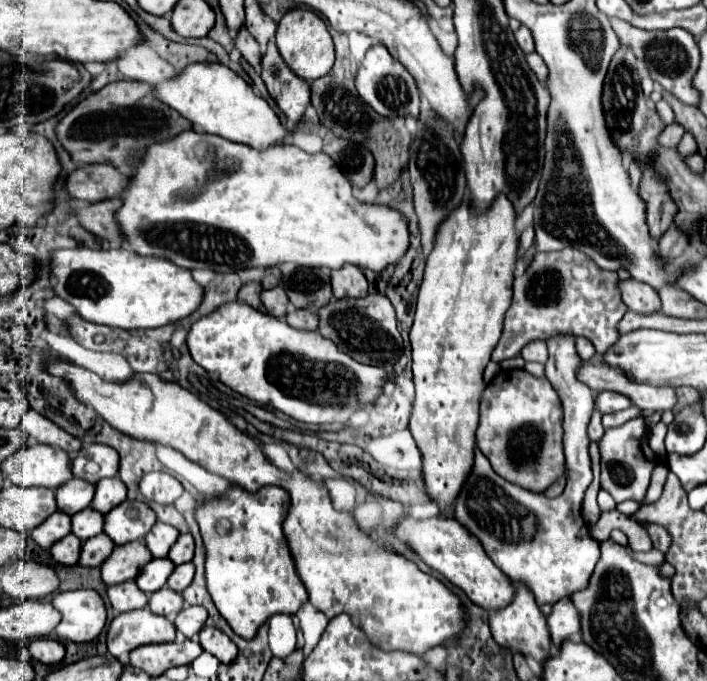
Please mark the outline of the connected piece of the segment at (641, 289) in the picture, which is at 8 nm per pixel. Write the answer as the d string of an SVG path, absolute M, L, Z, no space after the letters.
M620 279L618 289L622 295L622 301L628 305L628 309L638 313L650 313L660 309L660 299L656 289L648 287L646 283L640 283L636 279Z

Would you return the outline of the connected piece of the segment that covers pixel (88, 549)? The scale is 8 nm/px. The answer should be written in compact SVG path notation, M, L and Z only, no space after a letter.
M100 533L100 535L96 535L96 537L82 543L78 565L82 565L82 567L100 567L108 559L112 549L114 549L112 539L108 539L108 535L104 535L104 533Z

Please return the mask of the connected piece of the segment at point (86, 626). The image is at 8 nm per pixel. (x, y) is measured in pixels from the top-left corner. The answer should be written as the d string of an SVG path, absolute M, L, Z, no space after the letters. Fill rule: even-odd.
M66 591L56 593L52 599L62 621L56 625L54 635L60 641L86 643L100 635L106 623L106 607L96 591Z

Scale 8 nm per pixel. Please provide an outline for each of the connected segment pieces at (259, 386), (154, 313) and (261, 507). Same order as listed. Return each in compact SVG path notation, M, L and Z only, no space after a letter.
M238 301L226 303L224 307L200 317L190 327L186 343L192 359L206 371L216 373L226 387L262 405L272 405L300 423L348 423L348 417L358 409L358 405L376 401L386 377L380 367L356 363L318 331L292 329L282 317L266 315Z
M76 247L76 249L56 249L50 255L50 277L54 279L52 289L58 297L68 301L76 313L80 313L82 319L94 321L108 327L120 327L120 329L150 329L150 327L162 327L168 323L174 323L200 305L202 299L202 287L192 279L188 269L176 267L174 263L168 263L166 259L156 257L140 257L138 253L130 249L88 249L88 247Z
M232 485L226 493L214 497L214 499L204 499L202 505L198 505L194 517L200 527L200 535L204 541L206 549L206 565L204 565L204 575L206 575L206 587L208 593L218 607L220 615L228 621L228 625L234 629L236 635L242 635L244 639L252 639L256 629L274 613L288 613L294 615L298 607L308 599L306 587L302 579L298 577L282 523L288 517L288 507L290 499L288 493L282 487L262 487L256 493L248 493L242 487Z

